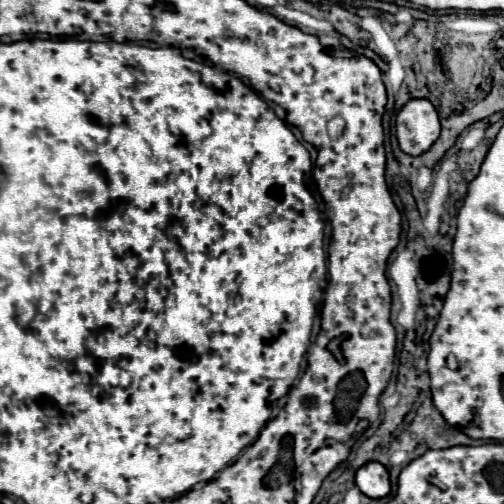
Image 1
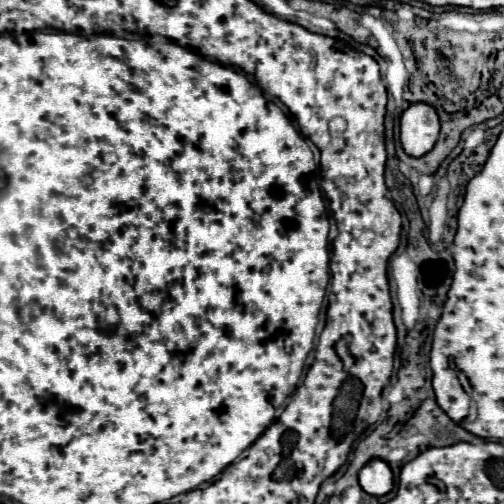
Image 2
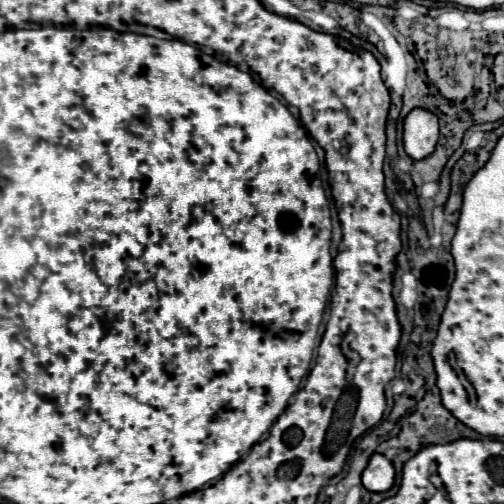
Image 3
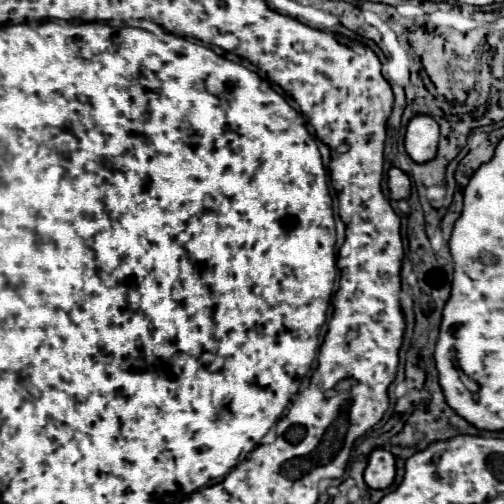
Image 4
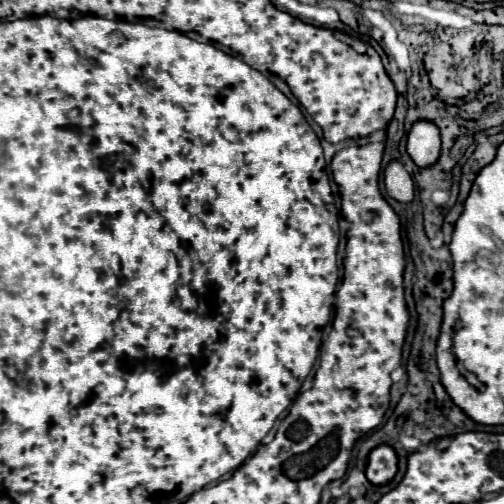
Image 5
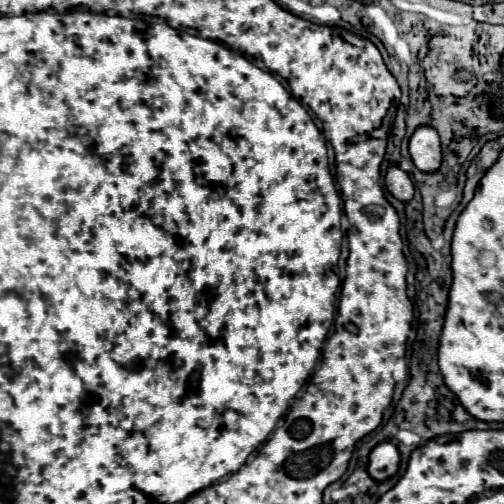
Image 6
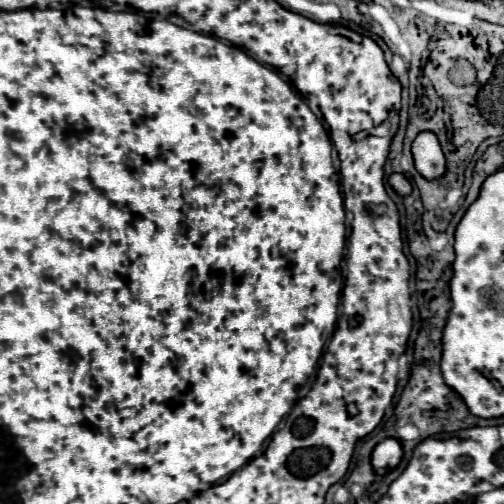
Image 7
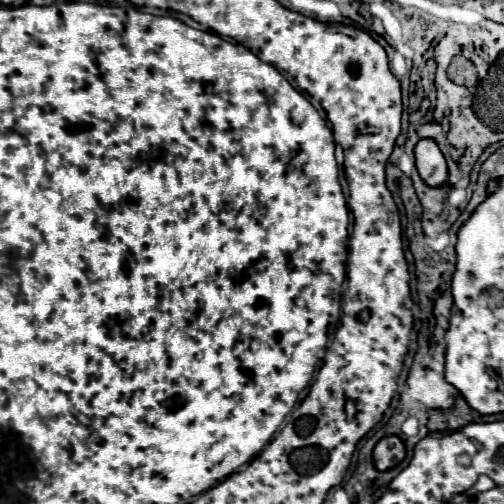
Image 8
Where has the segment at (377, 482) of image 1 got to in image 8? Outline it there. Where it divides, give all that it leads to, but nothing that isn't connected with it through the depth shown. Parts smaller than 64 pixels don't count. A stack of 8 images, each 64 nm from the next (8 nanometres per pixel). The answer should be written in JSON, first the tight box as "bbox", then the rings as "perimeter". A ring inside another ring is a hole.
{"bbox":[374,436,406,470],"perimeter":[[[384,436],[374,446],[374,464],[378,470],[388,470],[398,466],[406,456],[404,442],[398,436]]]}

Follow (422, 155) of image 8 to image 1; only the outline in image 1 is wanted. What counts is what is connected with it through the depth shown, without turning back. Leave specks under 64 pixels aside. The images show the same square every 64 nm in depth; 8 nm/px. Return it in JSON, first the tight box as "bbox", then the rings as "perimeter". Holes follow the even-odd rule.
{"bbox":[396,100,440,156],"perimeter":[[[410,100],[396,116],[396,136],[402,152],[420,156],[440,136],[438,112],[430,100]]]}

